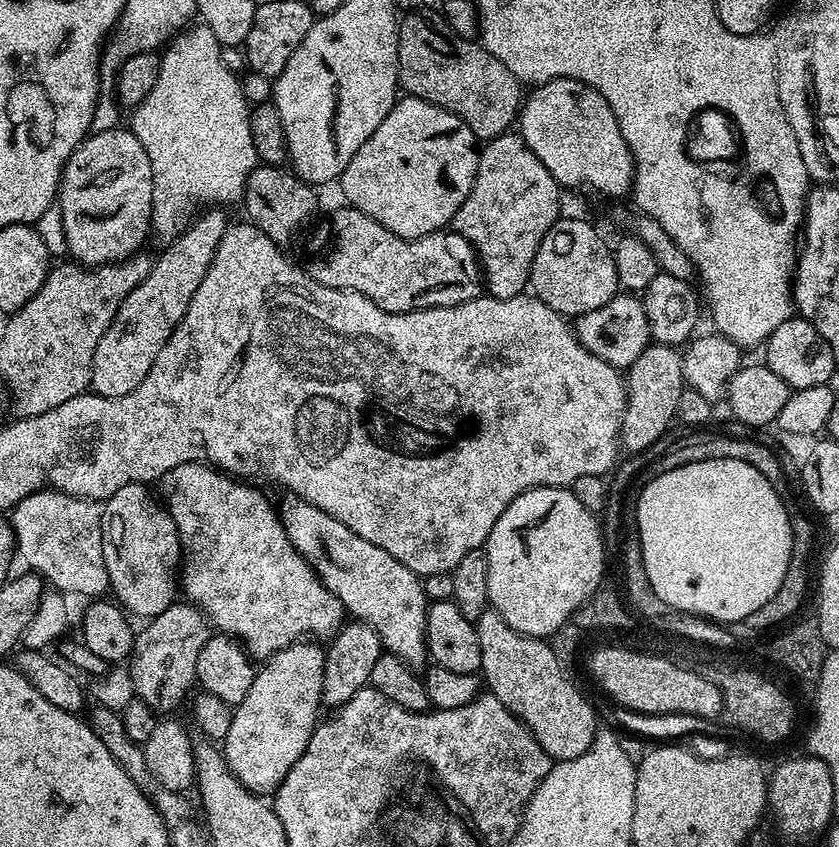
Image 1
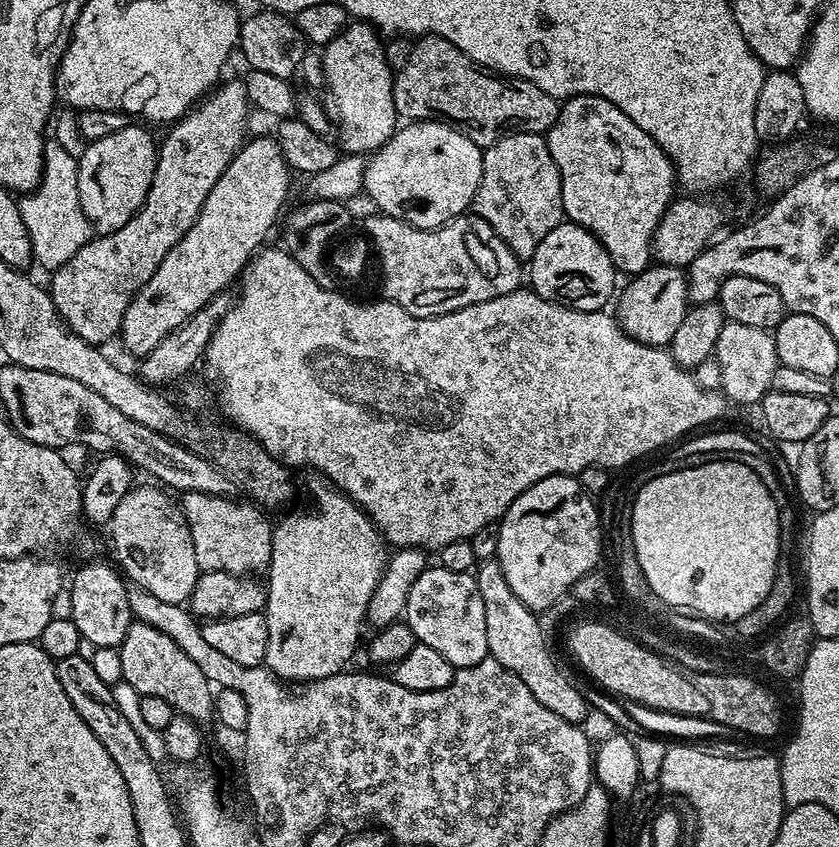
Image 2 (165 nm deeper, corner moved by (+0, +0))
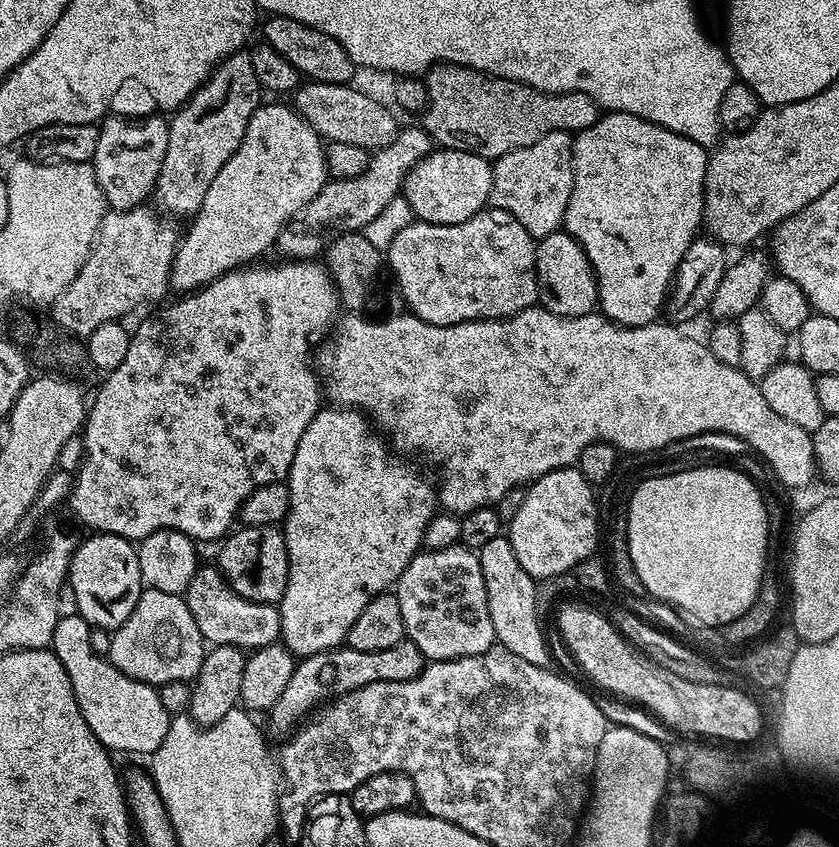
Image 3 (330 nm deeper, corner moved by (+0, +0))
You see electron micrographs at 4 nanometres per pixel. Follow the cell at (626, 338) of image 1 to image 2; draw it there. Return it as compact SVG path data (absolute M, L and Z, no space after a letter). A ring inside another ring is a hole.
M653 263L645 272L638 273L637 276L631 277L627 281L629 284L625 286L619 293L618 299L615 301L616 309L614 315L620 322L620 328L630 338L634 338L643 344L649 344L655 348L662 348L671 345L678 326L682 326L682 318L686 318L690 301L688 298L688 278L685 269L675 268L674 266L666 266L665 264Z

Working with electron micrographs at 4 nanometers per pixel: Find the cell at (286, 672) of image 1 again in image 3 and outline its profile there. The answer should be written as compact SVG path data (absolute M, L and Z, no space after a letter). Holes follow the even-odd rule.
M321 407L320 411L314 414L310 426L306 426L305 432L302 433L302 439L298 442L298 450L294 450L294 462L290 462L286 481L290 506L282 525L282 531L288 555L288 581L278 605L280 609L280 640L285 648L290 649L293 656L303 658L310 654L318 654L322 650L341 647L347 641L348 630L358 618L358 614L362 614L362 610L378 593L389 591L395 585L396 579L402 574L402 570L406 570L409 562L416 557L417 552L421 551L426 526L430 522L430 518L435 516L438 511L438 488L433 481L431 484L414 465L407 464L404 460L407 459L390 451L385 437L373 427L363 412L355 408Z

